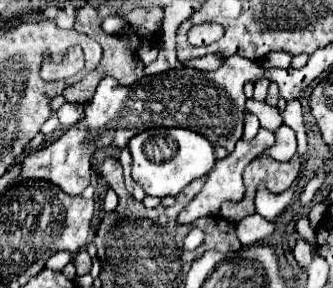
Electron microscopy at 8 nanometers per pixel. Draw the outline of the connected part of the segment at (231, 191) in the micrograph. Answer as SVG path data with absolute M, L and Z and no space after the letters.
M259 129L259 133L255 135L253 141L239 141L235 151L231 155L227 155L225 159L219 159L213 167L213 171L209 171L207 175L207 181L203 185L203 189L199 191L199 195L195 195L195 199L187 205L181 213L177 220L181 224L190 224L199 219L199 217L215 217L219 215L219 207L223 201L231 199L231 201L239 201L245 193L245 187L243 187L243 179L241 179L241 173L243 169L251 163L251 159L255 159L259 153L263 153L267 147L271 147L275 143L275 133L273 131L267 131L267 129Z

